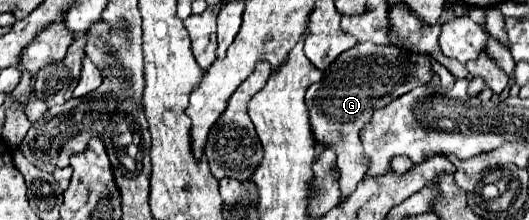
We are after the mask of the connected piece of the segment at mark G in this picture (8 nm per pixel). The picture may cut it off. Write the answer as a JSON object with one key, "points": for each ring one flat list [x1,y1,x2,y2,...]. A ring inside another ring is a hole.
{"points":[[358,43,350,51,342,53,332,63,332,83,330,69,324,71,324,77,314,83,306,93,306,105,310,109,310,125,316,139,328,149,338,153,340,167,340,189,344,201,354,193,358,181,366,177,368,161,362,153,362,143,358,139,358,131,370,121,372,113,386,107,396,97,408,93,414,87,426,85,432,77,430,55,416,53,412,59,406,51,396,47,382,47,374,43]]}

